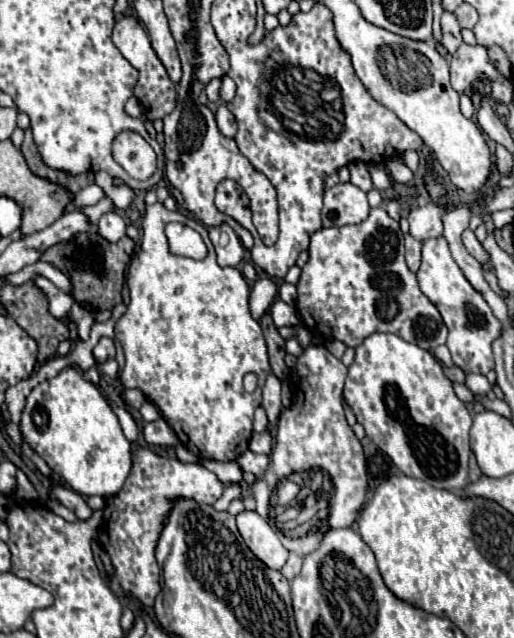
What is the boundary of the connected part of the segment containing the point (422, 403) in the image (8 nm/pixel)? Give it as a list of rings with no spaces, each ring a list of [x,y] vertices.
[[[392,333],[370,335],[360,347],[356,347],[356,359],[350,365],[344,385],[344,401],[356,415],[356,421],[364,427],[366,437],[370,437],[404,475],[446,491],[460,491],[468,485],[468,433],[472,427],[472,415],[456,397],[450,379],[442,371],[442,365],[428,351],[406,343]]]

